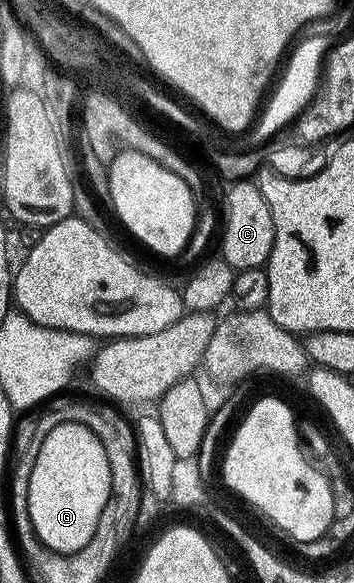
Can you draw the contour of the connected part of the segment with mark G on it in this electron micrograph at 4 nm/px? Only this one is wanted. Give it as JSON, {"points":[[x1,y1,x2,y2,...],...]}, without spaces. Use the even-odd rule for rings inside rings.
{"points":[[64,420,45,436,41,448,35,457,33,472,29,476,29,520,37,532,37,536,49,549,58,554,76,554,89,540,93,540,93,532,97,532,97,524,104,521,105,511,112,501,111,474,113,467,109,464,109,456,105,452,103,442,88,428,86,421,71,422]]}

